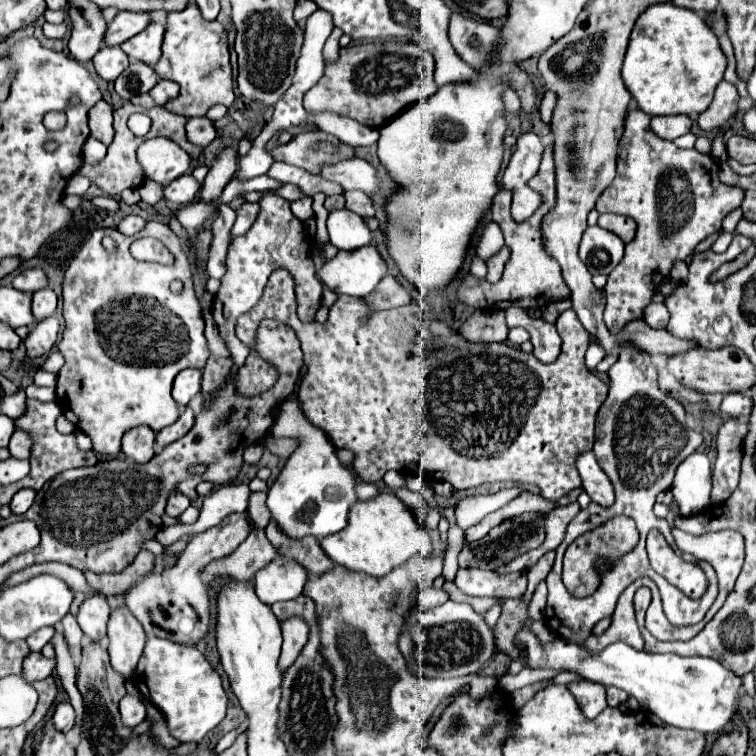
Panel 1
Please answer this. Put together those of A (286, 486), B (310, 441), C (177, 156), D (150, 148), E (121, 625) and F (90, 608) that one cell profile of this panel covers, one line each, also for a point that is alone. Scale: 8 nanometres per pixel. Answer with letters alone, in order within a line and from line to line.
A B
C D
E
F

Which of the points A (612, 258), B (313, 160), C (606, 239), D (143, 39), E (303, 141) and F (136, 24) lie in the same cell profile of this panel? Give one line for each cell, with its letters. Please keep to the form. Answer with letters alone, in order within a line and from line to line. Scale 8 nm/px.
A C
B E
D
F

